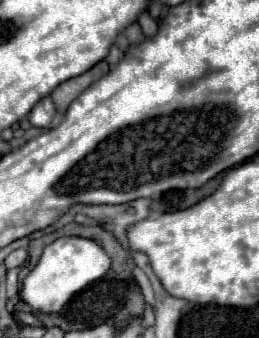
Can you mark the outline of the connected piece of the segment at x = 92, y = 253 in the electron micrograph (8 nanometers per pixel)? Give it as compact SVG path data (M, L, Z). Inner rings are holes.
M84 237L58 239L48 247L44 247L38 265L26 275L18 295L36 315L58 313L74 293L82 291L96 279L102 279L108 269L110 269L110 255L96 241Z

